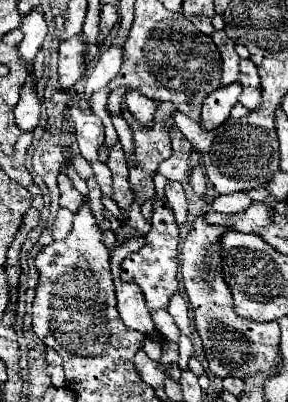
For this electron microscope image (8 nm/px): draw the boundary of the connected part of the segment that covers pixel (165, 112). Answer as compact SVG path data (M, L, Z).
M161 102L159 108L157 108L157 114L155 114L155 126L153 128L143 128L133 116L131 112L127 112L125 108L121 110L121 116L127 120L131 132L133 132L133 144L135 144L135 150L133 150L133 160L129 160L129 184L133 194L135 194L135 202L143 204L147 200L151 200L155 196L155 189L153 183L148 183L149 176L155 173L157 166L171 156L171 136L169 136L169 128L163 128L161 122L171 116L171 112L175 110L175 106L171 102Z

